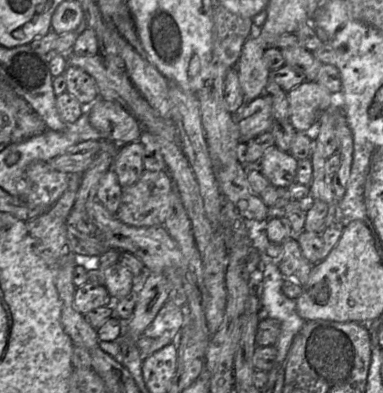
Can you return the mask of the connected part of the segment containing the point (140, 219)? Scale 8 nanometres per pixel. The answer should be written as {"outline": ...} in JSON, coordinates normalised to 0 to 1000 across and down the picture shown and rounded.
{"outline":[[[433,433],[376,435],[345,473],[324,478],[305,552],[350,578],[423,575],[444,545],[452,461]]]}

